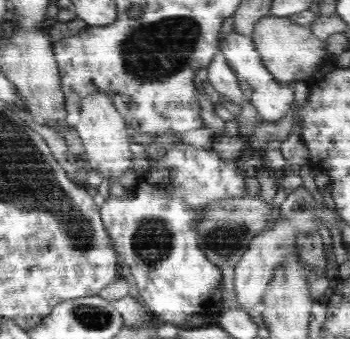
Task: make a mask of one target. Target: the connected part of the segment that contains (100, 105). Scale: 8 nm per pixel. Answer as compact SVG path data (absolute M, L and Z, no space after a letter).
M104 93L90 94L80 101L80 122L75 126L84 145L84 160L93 171L110 181L118 180L132 168L134 155L130 151L131 137L126 132L127 125L118 113L112 97Z

